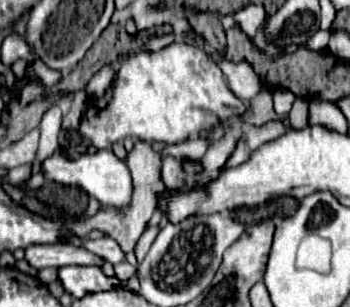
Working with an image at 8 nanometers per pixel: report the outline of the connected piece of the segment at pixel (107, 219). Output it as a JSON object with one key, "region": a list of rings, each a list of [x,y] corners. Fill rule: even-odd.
{"region":[[[136,142],[134,150],[126,158],[126,164],[128,164],[128,168],[132,172],[132,180],[134,180],[134,194],[132,194],[130,206],[126,210],[108,208],[104,212],[98,212],[90,220],[78,220],[76,224],[66,224],[66,228],[72,230],[72,232],[76,232],[76,234],[82,234],[82,236],[86,236],[92,228],[104,230],[104,232],[108,232],[120,244],[120,248],[124,252],[132,252],[134,250],[134,244],[138,242],[138,238],[142,236],[142,232],[146,228],[146,222],[150,220],[150,216],[156,210],[156,192],[162,192],[164,190],[164,184],[160,180],[160,154],[154,152],[150,148],[150,144]]]}

